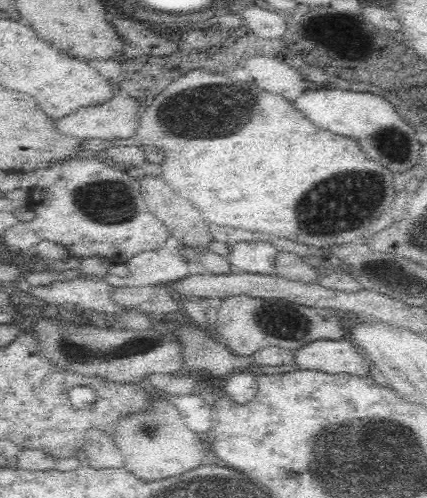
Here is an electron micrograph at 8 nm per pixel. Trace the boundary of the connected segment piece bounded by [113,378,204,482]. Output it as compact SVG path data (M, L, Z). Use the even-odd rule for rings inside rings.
M146 378L138 383L154 396L152 400L156 400L156 402L154 402L154 406L150 406L150 410L140 412L138 415L130 414L117 424L113 441L120 454L124 456L126 470L146 482L154 482L154 480L178 476L192 468L202 466L204 443L201 441L201 434L192 432L185 426L180 413L173 404L169 402L166 404L164 400L160 402L161 398L156 398L159 394Z

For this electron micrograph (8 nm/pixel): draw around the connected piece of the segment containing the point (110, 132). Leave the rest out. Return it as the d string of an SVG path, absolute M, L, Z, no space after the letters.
M114 95L97 105L80 107L74 110L70 116L54 120L52 126L60 134L72 136L78 140L87 138L99 138L100 140L122 140L132 138L140 128L141 110L135 98L128 95Z

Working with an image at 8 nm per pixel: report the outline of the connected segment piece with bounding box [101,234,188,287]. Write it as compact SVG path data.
M171 234L165 245L156 250L139 252L125 264L128 276L120 277L106 273L101 276L111 286L144 287L164 285L188 276L188 264L178 249L180 241Z

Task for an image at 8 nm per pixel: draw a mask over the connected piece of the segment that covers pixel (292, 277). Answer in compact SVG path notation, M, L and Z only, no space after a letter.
M287 249L278 250L273 260L274 272L272 275L286 280L302 283L312 283L320 280L308 263L302 261L302 257L290 253Z

